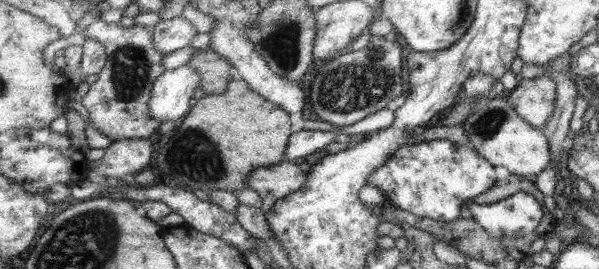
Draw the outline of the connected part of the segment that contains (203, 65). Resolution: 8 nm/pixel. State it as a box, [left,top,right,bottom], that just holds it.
[188,48,238,94]

